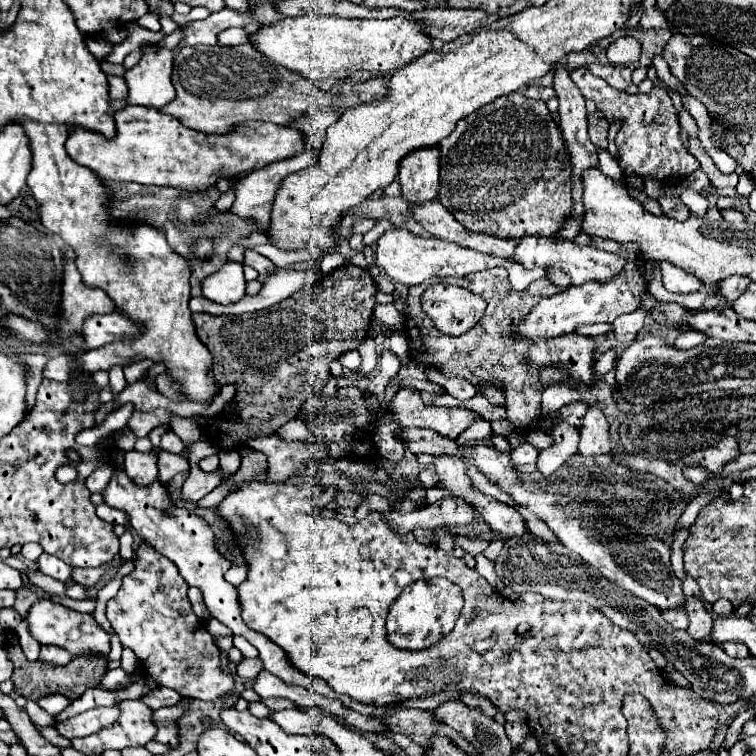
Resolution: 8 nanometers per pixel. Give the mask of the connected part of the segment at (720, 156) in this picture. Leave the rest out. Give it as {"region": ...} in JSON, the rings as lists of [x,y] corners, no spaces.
{"region":[[[716,150],[714,154],[710,154],[710,158],[714,160],[714,164],[718,166],[718,170],[722,174],[732,174],[732,168],[736,168],[736,160],[730,154],[722,152],[722,150]]]}

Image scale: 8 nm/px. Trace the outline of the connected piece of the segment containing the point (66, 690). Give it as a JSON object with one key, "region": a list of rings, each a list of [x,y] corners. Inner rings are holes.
{"region":[[[6,632],[6,644],[8,648],[8,658],[12,660],[14,664],[14,674],[12,674],[12,682],[14,682],[14,692],[24,696],[24,698],[32,698],[32,700],[40,700],[42,696],[48,696],[48,694],[62,694],[70,700],[76,700],[84,694],[86,688],[92,688],[92,686],[98,686],[102,676],[104,676],[104,670],[106,670],[106,664],[108,660],[102,658],[102,656],[92,656],[92,654],[86,654],[86,656],[76,656],[72,658],[70,664],[66,666],[52,666],[48,662],[30,662],[24,658],[22,650],[15,646],[18,644],[18,639],[14,632]]]}

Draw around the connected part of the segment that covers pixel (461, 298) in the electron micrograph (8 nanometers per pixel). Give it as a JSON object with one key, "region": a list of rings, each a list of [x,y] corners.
{"region":[[[434,284],[421,297],[423,311],[444,334],[458,337],[483,317],[486,302],[465,288]]]}

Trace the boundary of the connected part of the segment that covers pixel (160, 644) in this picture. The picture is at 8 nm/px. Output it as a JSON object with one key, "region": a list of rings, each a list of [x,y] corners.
{"region":[[[140,544],[134,554],[134,572],[124,578],[118,594],[106,604],[108,620],[120,636],[122,646],[134,650],[142,662],[142,672],[154,678],[158,686],[198,700],[224,698],[234,690],[234,678],[222,674],[218,648],[212,644],[212,636],[200,618],[192,612],[186,594],[188,584],[180,578],[176,564],[164,556],[154,556],[148,544]]]}

